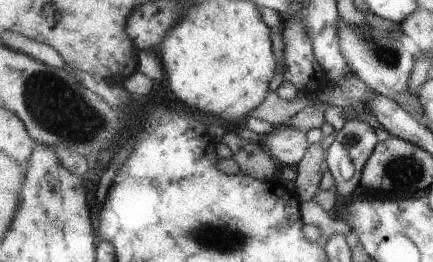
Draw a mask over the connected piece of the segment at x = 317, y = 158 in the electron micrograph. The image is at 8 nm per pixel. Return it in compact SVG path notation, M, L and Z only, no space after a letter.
M313 145L305 158L294 168L297 172L294 191L303 203L313 201L317 192L320 192L319 184L327 169L326 152L327 150L323 152L320 147Z

